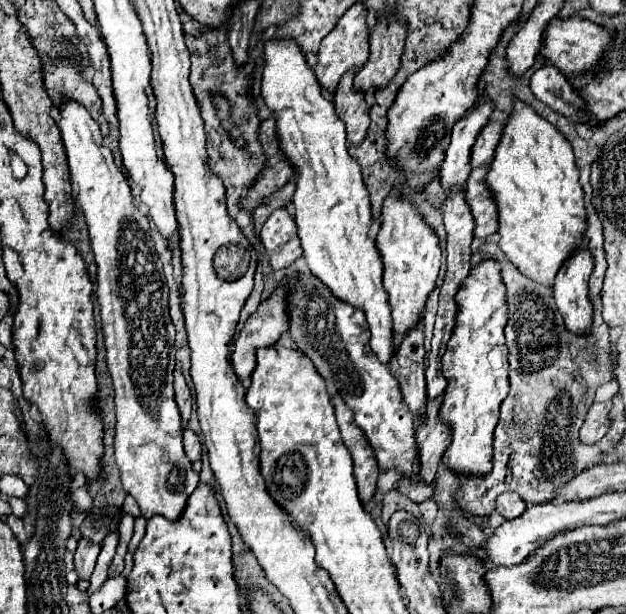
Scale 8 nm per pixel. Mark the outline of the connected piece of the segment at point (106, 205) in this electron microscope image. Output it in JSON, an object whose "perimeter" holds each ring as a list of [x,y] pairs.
{"perimeter":[[[65,103],[61,107],[59,123],[63,145],[67,153],[67,163],[71,171],[73,195],[85,213],[89,225],[91,247],[97,261],[97,301],[101,305],[103,337],[107,347],[107,367],[115,385],[115,413],[117,413],[117,433],[115,433],[115,459],[121,469],[121,481],[129,495],[135,497],[141,515],[145,519],[153,515],[163,515],[167,521],[177,521],[187,505],[189,495],[199,483],[199,475],[193,471],[191,461],[183,449],[183,421],[179,407],[173,397],[173,369],[175,369],[175,327],[169,317],[169,287],[163,277],[163,267],[159,267],[157,253],[153,251],[153,241],[149,235],[149,219],[135,209],[131,189],[125,177],[119,173],[113,161],[113,153],[103,143],[97,121],[79,103]]]}

